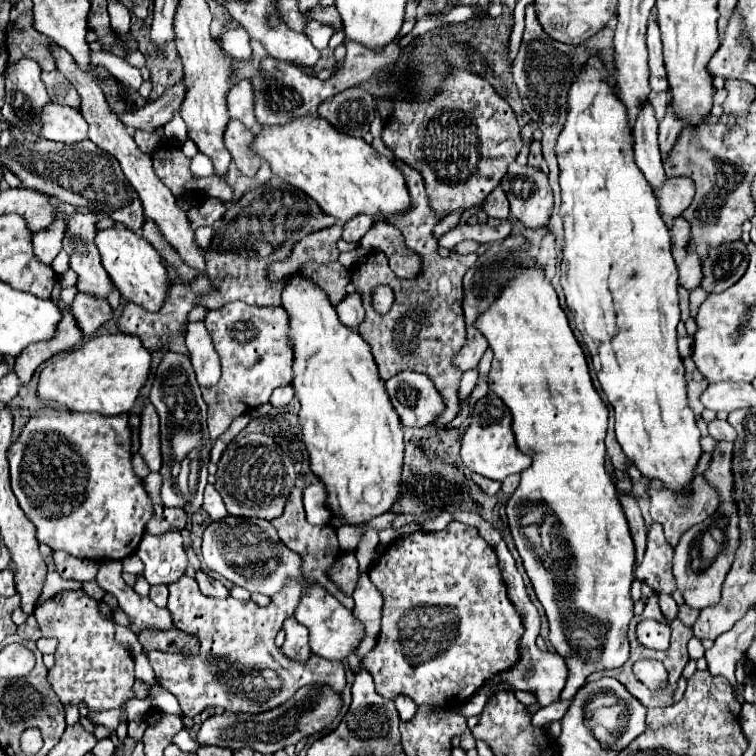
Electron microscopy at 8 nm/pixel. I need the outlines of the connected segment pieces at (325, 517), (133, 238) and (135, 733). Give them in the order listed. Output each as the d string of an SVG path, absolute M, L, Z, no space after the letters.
M321 483L315 485L307 485L303 489L303 507L307 513L307 521L311 525L327 525L331 519L331 511L325 503L327 495L325 495L325 487Z
M117 225L111 229L99 229L97 247L101 251L101 261L111 277L113 285L121 293L123 299L141 305L145 311L159 311L167 299L169 291L169 273L165 269L165 261L159 255L159 251L149 245L141 235L133 233L131 229L125 229L125 225Z
M142 719L129 721L127 726L127 734L128 736L135 739L136 742L139 742L144 734L146 727L146 723Z

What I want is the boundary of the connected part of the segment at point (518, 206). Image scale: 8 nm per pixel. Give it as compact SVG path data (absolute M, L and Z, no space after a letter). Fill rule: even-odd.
M511 163L507 169L507 175L501 179L501 187L509 199L511 205L511 215L521 221L525 227L545 227L549 223L549 213L553 209L553 191L549 189L549 181L547 175L539 169L539 167L531 167L531 165L519 165L519 163ZM515 179L523 181L523 191L521 195L513 193L513 181Z

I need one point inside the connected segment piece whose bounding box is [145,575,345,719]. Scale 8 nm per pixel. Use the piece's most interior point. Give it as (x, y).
(239, 668)

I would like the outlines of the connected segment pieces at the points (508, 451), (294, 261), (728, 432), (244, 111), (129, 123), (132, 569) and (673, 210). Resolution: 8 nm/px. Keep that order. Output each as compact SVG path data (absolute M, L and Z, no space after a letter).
M489 393L475 403L473 421L463 435L461 457L463 457L463 465L467 469L471 469L473 473L479 473L487 479L495 479L495 481L503 481L507 475L521 473L523 469L527 469L531 465L531 457L521 453L515 445L515 437L513 437L513 429L511 429L511 411L497 395Z
M335 223L327 229L321 229L317 233L311 233L307 237L303 237L295 247L293 253L289 257L289 261L283 263L273 263L269 267L269 277L271 279L281 279L291 275L295 269L299 269L303 263L331 263L337 261L339 249L337 249L337 241L341 239L343 233L343 225Z
M713 419L709 425L709 435L717 441L735 441L737 433L735 429L729 425L729 421L721 421L721 419Z
M243 79L229 91L229 119L241 121L247 129L257 127L255 115L253 115L253 85Z
M181 79L169 85L159 99L147 101L147 105L143 105L133 113L123 113L121 121L129 129L129 135L133 135L137 129L149 133L157 131L173 119L173 115L181 109L183 99L185 99L185 81Z
M131 553L129 557L123 559L123 571L125 571L125 573L133 573L133 575L141 573L141 571L143 571L143 563L141 563L141 559L139 559L135 553Z
M677 177L677 179L667 179L667 183L659 189L659 209L661 215L667 219L675 219L681 215L693 201L695 185L687 177Z

